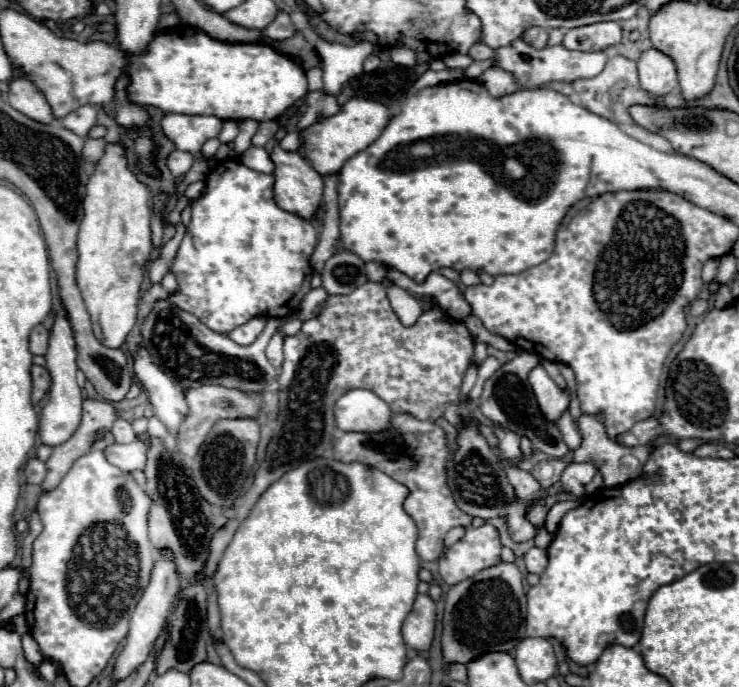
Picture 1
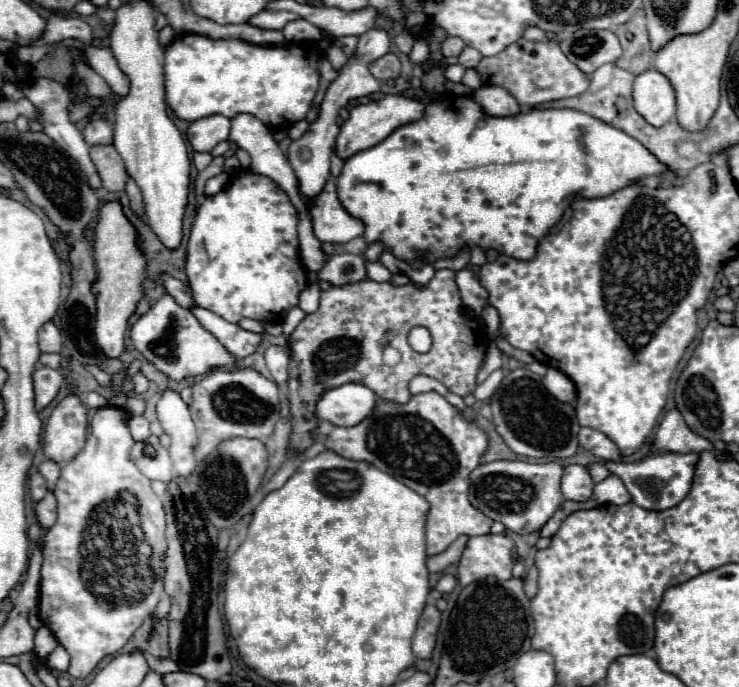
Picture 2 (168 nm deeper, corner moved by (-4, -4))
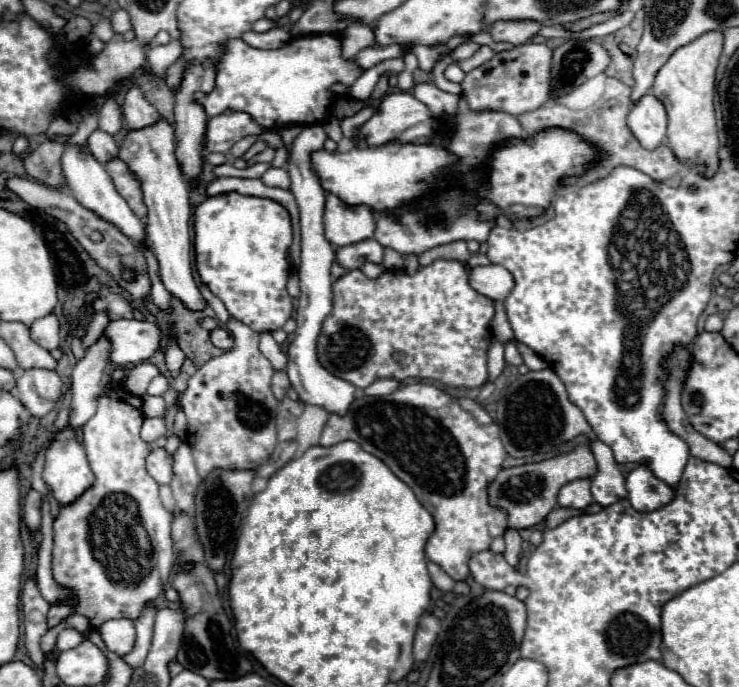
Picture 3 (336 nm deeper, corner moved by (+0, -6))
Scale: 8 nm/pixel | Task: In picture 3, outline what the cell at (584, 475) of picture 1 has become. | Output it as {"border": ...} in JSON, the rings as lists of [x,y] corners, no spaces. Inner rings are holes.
{"border":[[[582,478],[582,480],[574,480],[574,482],[568,482],[566,486],[562,486],[562,490],[558,492],[558,504],[566,506],[566,508],[578,508],[578,510],[592,504],[590,480]]]}

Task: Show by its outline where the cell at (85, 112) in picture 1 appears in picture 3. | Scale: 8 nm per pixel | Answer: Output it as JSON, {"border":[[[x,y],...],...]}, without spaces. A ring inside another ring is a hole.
{"border":[[[94,130],[90,134],[90,138],[88,138],[86,148],[90,150],[90,154],[100,164],[104,164],[104,162],[108,162],[108,160],[118,156],[118,144],[116,144],[116,140],[108,132],[104,132],[104,130]]]}

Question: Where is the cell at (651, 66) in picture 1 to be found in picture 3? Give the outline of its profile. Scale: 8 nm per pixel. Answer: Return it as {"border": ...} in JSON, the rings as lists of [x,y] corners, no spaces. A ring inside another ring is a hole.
{"border":[[[644,94],[628,112],[628,128],[648,150],[660,146],[666,140],[666,108],[654,98]]]}

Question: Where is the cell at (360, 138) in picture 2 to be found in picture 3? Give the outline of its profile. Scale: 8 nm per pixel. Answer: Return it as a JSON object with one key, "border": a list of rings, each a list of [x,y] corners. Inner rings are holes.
{"border":[[[392,92],[380,100],[378,110],[372,114],[368,122],[364,122],[358,128],[358,134],[352,138],[352,142],[356,146],[382,146],[390,140],[418,142],[418,140],[428,140],[436,132],[436,128],[438,122],[426,104],[422,104],[408,92]]]}

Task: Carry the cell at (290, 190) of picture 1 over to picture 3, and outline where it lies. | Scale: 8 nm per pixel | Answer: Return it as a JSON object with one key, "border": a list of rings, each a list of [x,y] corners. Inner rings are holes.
{"border":[[[326,196],[324,230],[326,240],[336,248],[372,238],[376,228],[374,212],[368,206],[346,206],[338,196]]]}

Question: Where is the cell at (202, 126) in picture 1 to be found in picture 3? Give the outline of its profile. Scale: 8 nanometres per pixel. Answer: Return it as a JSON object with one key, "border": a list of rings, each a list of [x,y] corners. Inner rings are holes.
{"border":[[[244,112],[234,114],[220,114],[210,118],[206,124],[206,150],[208,152],[228,152],[234,142],[244,136],[264,132],[262,126],[250,120]]]}

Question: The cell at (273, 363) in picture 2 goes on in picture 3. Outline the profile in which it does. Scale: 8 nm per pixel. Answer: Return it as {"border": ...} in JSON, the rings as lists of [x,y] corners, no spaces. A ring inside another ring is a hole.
{"border":[[[276,370],[274,376],[272,376],[272,392],[274,392],[274,396],[276,396],[278,400],[284,398],[288,386],[290,386],[290,380],[288,380],[286,370]]]}

